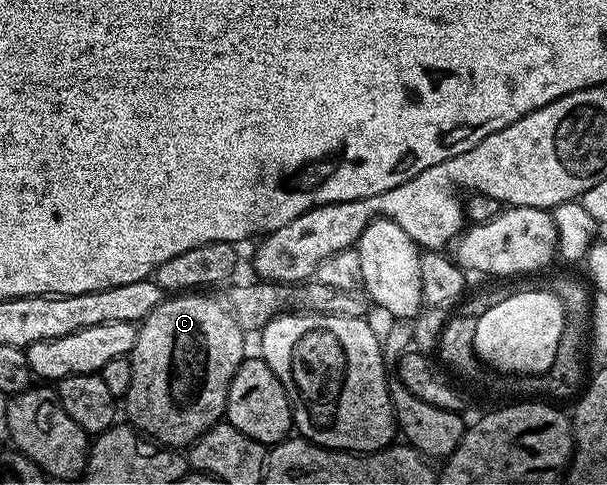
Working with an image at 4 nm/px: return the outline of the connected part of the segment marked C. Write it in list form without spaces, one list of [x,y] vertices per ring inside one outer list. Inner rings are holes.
[[[177,293],[172,297],[162,298],[161,303],[148,317],[142,319],[137,329],[137,340],[131,352],[131,389],[123,397],[125,403],[125,411],[129,414],[128,422],[132,424],[138,432],[144,433],[150,440],[156,441],[158,444],[164,445],[169,449],[181,449],[186,445],[196,443],[200,435],[210,427],[222,422],[225,415],[225,402],[229,396],[229,386],[235,377],[235,373],[239,369],[239,365],[247,357],[245,351],[246,332],[237,323],[237,317],[232,310],[224,302],[221,303],[216,299],[213,293]]]

